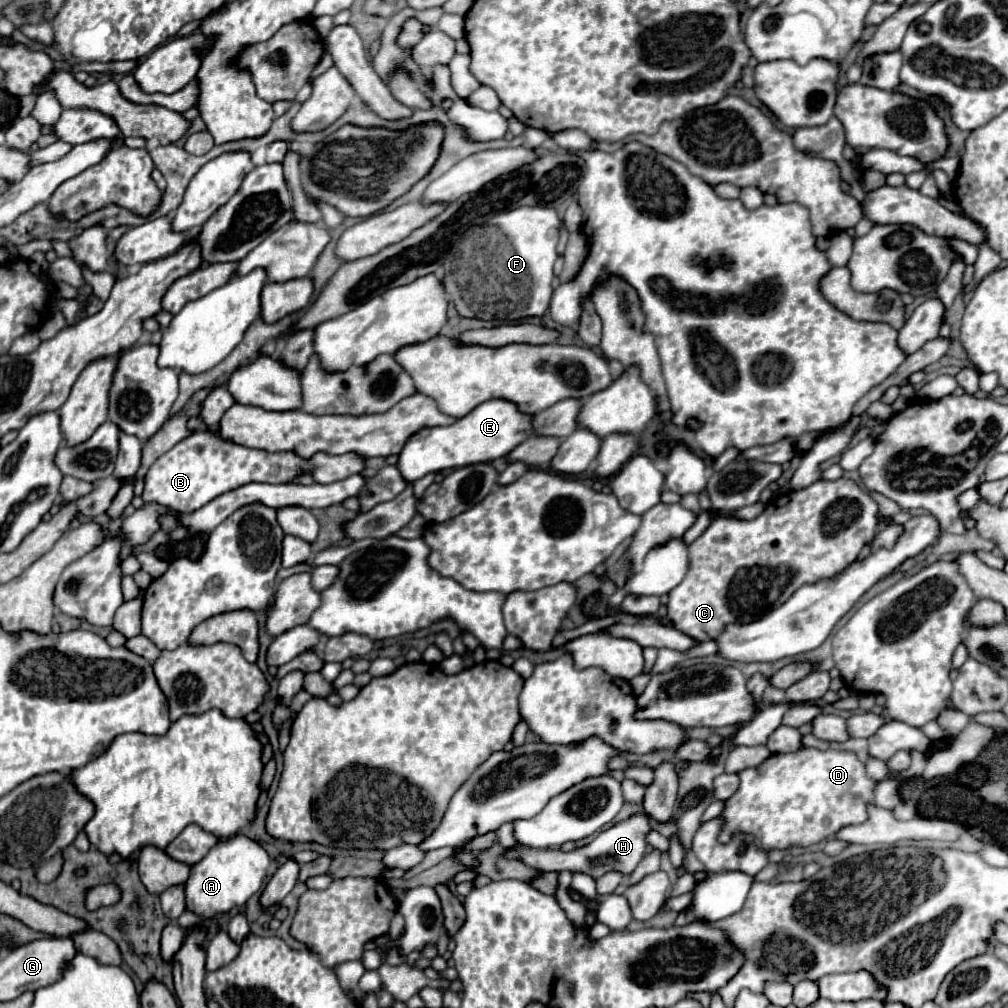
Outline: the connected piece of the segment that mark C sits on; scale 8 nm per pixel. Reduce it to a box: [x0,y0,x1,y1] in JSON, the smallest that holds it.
[668,478,878,640]

